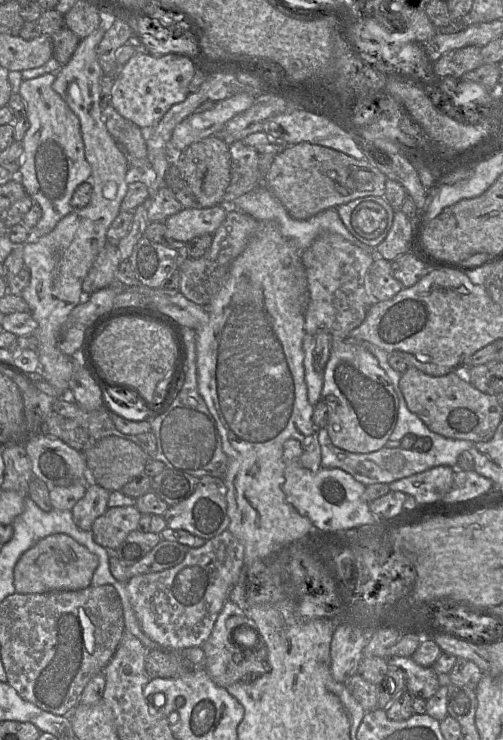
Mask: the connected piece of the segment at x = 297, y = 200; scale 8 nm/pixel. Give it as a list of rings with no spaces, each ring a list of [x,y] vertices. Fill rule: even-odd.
[[[301,142],[287,146],[275,156],[264,175],[263,184],[297,220],[306,220],[357,198],[384,196],[387,177],[368,160],[358,160],[343,152]]]

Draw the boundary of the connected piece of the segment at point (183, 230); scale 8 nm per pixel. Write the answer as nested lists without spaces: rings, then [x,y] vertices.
[[[225,205],[184,208],[164,221],[167,235],[181,242],[188,242],[205,234],[213,235],[225,221],[227,213],[228,206]]]

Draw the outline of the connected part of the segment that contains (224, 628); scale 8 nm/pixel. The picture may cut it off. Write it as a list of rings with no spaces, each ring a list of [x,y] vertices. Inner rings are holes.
[[[228,599],[217,617],[211,635],[202,645],[204,668],[211,680],[225,689],[233,683],[247,681],[249,677],[260,676],[270,670],[266,648],[260,643],[257,633],[255,638],[249,634],[247,625],[254,629],[254,622],[246,617],[236,603]],[[247,629],[248,633],[244,634]]]

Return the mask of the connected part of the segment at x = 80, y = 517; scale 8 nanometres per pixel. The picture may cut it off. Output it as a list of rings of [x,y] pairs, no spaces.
[[[91,483],[87,486],[85,495],[71,510],[73,520],[80,529],[92,530],[95,519],[108,509],[110,492],[97,483]]]

